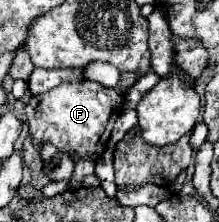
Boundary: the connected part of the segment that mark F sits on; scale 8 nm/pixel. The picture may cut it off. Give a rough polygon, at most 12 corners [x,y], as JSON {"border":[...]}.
{"border":[[64,82],[30,100],[34,144],[96,158],[124,96]]}

